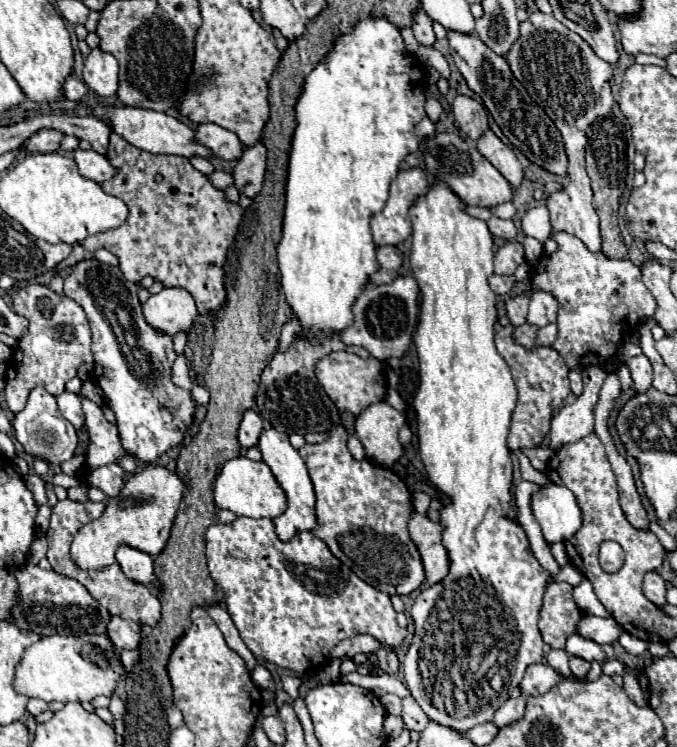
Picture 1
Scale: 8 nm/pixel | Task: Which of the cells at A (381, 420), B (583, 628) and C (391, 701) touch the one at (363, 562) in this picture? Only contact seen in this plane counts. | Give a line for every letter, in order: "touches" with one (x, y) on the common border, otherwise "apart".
A: touches (377, 465)
B: apart
C: apart

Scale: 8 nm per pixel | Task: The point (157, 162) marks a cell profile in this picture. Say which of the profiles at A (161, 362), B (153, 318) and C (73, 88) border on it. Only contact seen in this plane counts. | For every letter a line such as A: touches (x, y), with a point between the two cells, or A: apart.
A: touches (125, 278)
B: touches (189, 293)
C: apart

